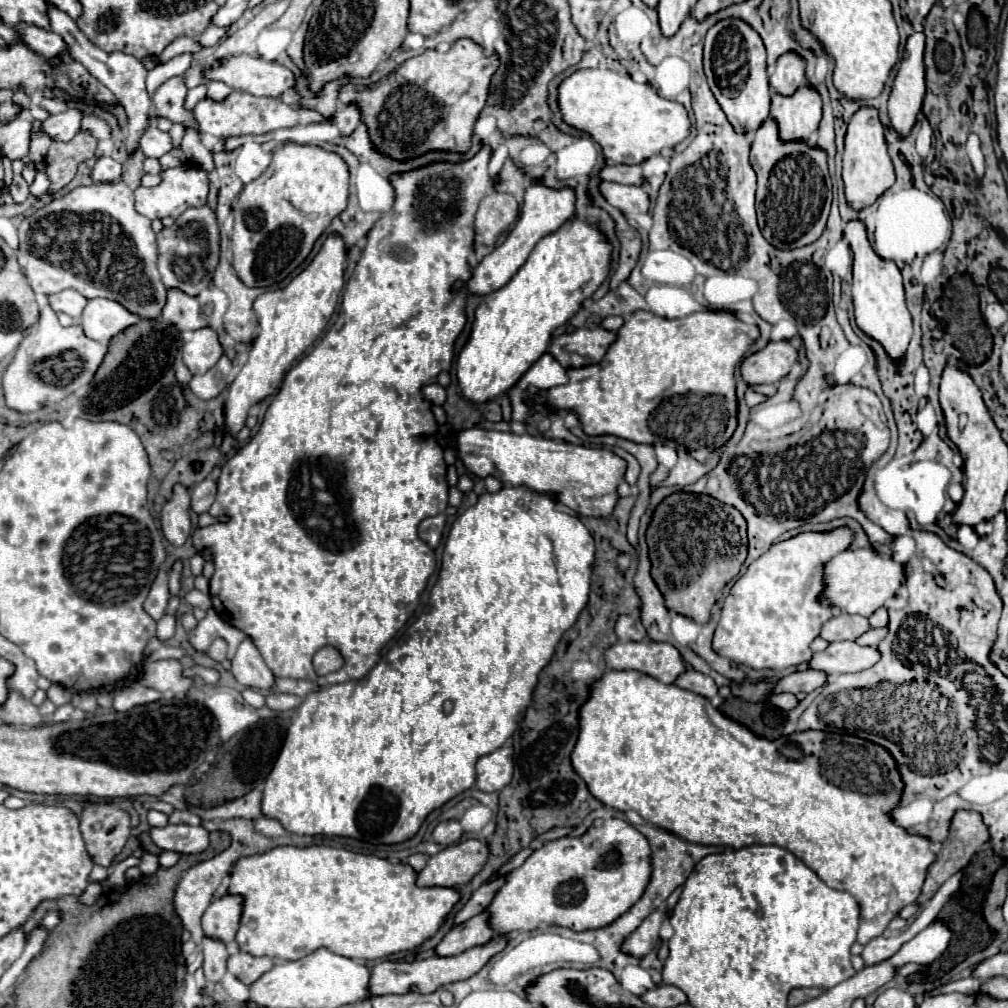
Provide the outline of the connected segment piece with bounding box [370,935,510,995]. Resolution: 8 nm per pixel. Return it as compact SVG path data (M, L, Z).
M494 935L492 943L472 947L460 955L450 955L450 957L440 957L432 955L422 961L412 961L412 963L398 963L398 961L382 961L372 969L370 977L370 993L372 995L404 995L416 989L418 993L434 993L438 987L454 983L454 981L466 981L472 975L476 975L496 953L500 953L508 945L510 937L508 935Z

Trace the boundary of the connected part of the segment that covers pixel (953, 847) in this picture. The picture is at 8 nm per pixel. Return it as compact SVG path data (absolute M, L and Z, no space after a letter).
M958 811L954 817L952 817L952 825L950 825L950 835L948 839L942 843L942 851L938 853L936 861L930 865L928 869L928 877L926 877L926 883L924 883L924 889L922 889L922 895L918 897L916 903L926 903L938 889L940 885L952 877L956 871L964 869L970 859L974 857L974 853L990 841L990 831L988 831L988 825L982 821L982 815L976 813L976 811Z

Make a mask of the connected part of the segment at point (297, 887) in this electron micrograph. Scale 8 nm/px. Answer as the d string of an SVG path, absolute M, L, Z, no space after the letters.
M328 845L312 847L276 847L262 855L242 857L232 867L228 891L244 897L244 911L236 941L240 951L250 955L268 955L284 961L306 957L318 947L328 947L344 957L366 961L380 959L400 951L414 951L438 933L452 907L460 901L454 887L418 887L418 871L404 863L390 863L376 855L354 853Z

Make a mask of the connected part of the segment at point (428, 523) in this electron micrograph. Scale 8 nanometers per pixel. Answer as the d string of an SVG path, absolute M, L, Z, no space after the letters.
M444 513L424 519L424 521L418 525L418 535L420 535L420 539L422 539L424 543L428 543L432 549L436 549L436 545L440 543L442 531L444 531L444 523L446 523L446 515L444 515Z

